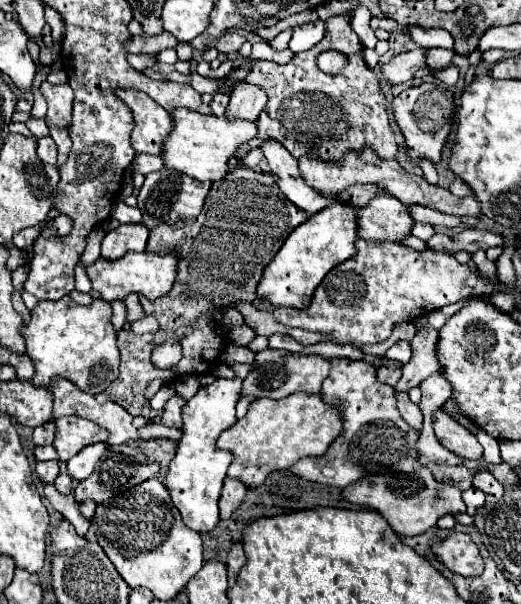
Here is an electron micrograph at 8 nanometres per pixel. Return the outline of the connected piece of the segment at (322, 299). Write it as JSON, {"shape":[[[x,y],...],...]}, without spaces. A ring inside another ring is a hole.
{"shape":[[[358,239],[356,243],[358,253],[330,269],[330,273],[322,279],[322,283],[316,287],[312,301],[308,309],[288,309],[288,307],[276,307],[274,319],[282,323],[284,327],[298,327],[306,331],[318,331],[324,335],[330,335],[336,343],[354,343],[354,345],[370,345],[380,343],[392,335],[394,325],[404,321],[414,321],[420,315],[426,315],[430,311],[436,311],[444,305],[456,303],[460,299],[466,299],[470,295],[486,295],[490,297],[496,289],[494,281],[480,279],[478,273],[470,271],[468,265],[458,263],[448,253],[436,253],[432,249],[416,251],[412,247],[406,247],[402,243],[372,243]]]}

